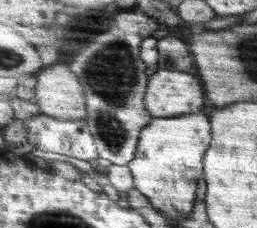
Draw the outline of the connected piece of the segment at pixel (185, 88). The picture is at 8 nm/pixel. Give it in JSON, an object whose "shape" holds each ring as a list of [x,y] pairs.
{"shape":[[[160,70],[152,75],[149,86],[146,104],[155,117],[182,116],[206,108],[204,86],[190,72]]]}

